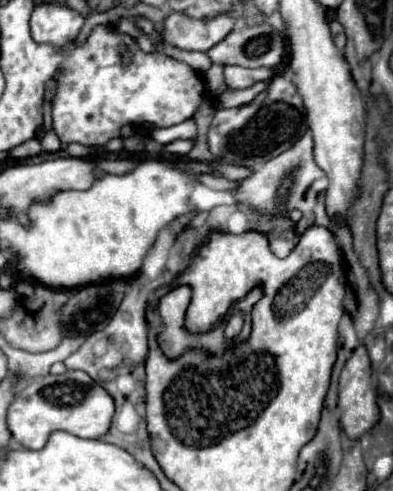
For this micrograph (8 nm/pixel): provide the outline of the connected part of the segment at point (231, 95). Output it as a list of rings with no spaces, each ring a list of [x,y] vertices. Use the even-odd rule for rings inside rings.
[[[255,82],[249,88],[241,88],[241,90],[225,90],[217,102],[219,108],[235,108],[235,106],[245,106],[247,102],[251,102],[251,98],[255,98],[255,94],[259,94],[259,90],[265,90],[267,82]]]

